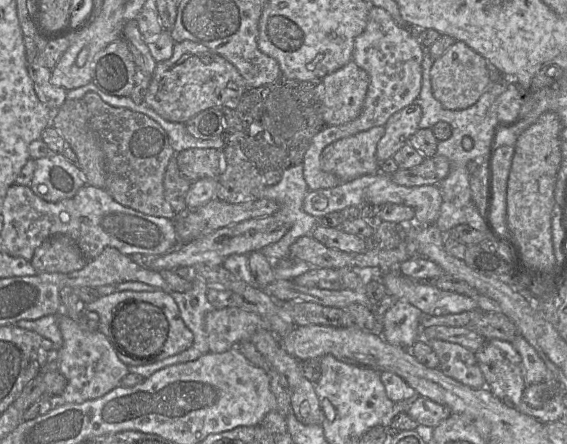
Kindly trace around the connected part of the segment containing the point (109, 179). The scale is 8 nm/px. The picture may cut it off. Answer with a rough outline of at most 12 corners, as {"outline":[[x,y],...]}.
{"outline":[[82,100],[104,154],[104,189],[173,220],[164,176],[176,152],[149,116]]}

